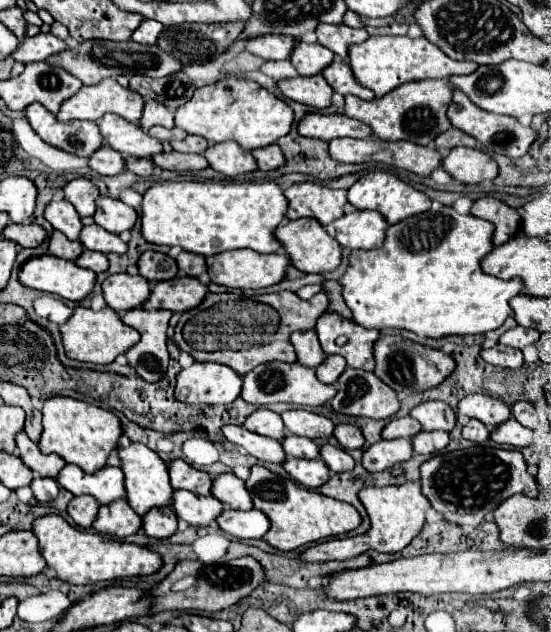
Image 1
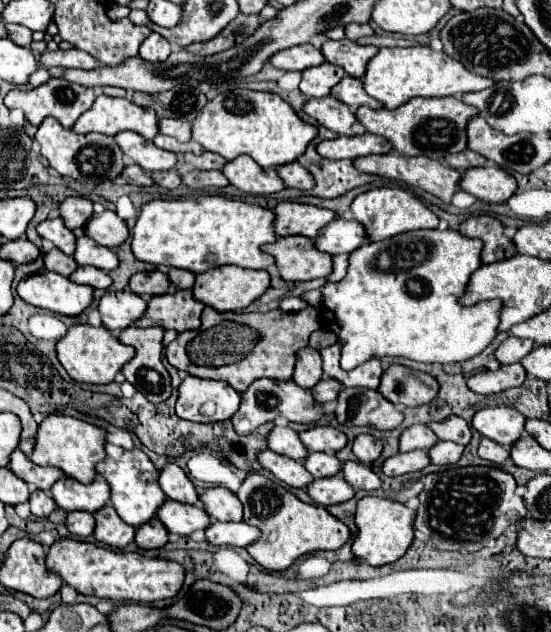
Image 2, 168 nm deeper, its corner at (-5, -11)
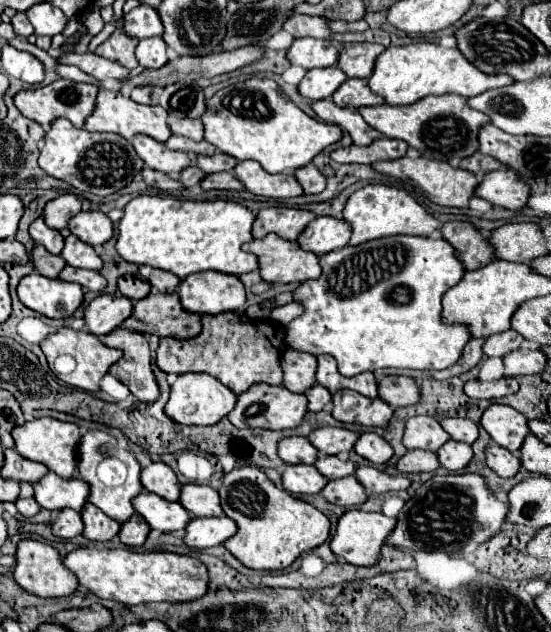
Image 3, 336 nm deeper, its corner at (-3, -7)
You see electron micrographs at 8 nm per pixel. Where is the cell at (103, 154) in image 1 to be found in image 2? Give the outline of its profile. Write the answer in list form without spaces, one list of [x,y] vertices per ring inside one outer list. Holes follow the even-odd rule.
[[[134,163],[126,165],[126,171],[122,171],[122,179],[130,185],[154,185],[150,173],[146,173],[142,167],[138,167]]]

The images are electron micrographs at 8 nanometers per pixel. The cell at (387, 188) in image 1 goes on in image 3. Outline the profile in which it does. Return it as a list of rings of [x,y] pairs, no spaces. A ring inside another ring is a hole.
[[[374,183],[366,185],[364,189],[358,189],[350,195],[342,217],[352,225],[352,239],[350,245],[360,245],[372,239],[390,237],[390,235],[432,235],[438,227],[438,221],[404,189]]]

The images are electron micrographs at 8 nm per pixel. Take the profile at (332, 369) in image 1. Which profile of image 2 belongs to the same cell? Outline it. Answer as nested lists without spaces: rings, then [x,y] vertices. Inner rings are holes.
[[[322,379],[316,387],[312,387],[312,395],[316,403],[336,401],[338,391],[340,391],[340,383],[334,383],[334,379]]]

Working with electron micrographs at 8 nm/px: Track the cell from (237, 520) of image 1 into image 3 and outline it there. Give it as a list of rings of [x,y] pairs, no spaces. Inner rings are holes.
[[[208,517],[208,519],[192,519],[186,527],[186,545],[188,547],[214,547],[222,545],[226,539],[236,535],[236,523],[228,517]]]

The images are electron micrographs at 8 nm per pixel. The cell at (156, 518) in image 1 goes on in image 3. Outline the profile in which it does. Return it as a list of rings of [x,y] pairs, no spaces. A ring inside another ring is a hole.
[[[132,515],[126,523],[122,523],[118,537],[128,547],[142,547],[148,533],[150,533],[150,527],[148,527],[148,523],[144,523],[142,515]]]

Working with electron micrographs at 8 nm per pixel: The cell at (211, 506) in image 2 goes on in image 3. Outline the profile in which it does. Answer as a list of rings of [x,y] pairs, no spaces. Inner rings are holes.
[[[196,483],[184,485],[180,503],[194,517],[222,517],[224,515],[220,495],[210,485],[196,485]]]

